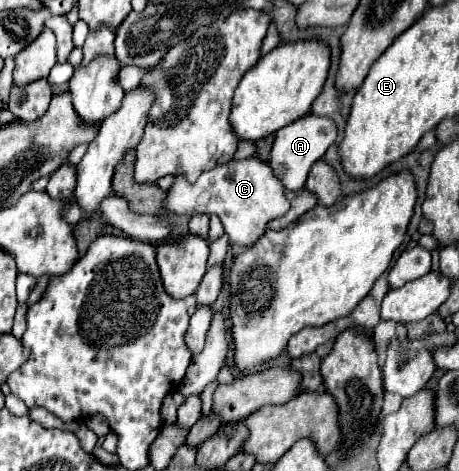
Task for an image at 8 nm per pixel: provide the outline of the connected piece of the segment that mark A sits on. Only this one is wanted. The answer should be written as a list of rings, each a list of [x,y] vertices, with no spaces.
[[[304,115],[292,123],[288,123],[286,127],[282,127],[280,131],[276,131],[276,139],[274,139],[274,147],[270,153],[270,161],[272,167],[276,167],[282,175],[282,183],[286,189],[290,191],[300,191],[306,185],[308,179],[308,171],[310,167],[324,157],[326,149],[336,141],[338,129],[336,123],[328,117],[320,117],[320,115]]]

